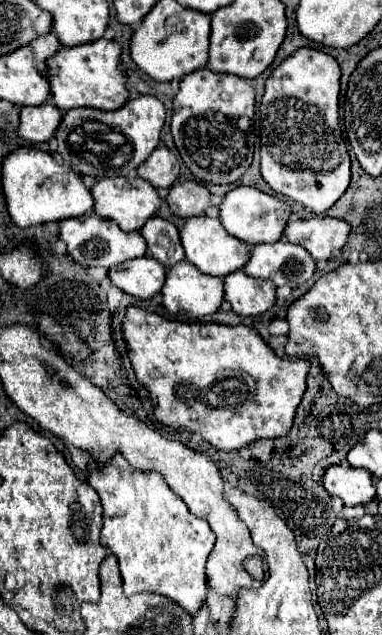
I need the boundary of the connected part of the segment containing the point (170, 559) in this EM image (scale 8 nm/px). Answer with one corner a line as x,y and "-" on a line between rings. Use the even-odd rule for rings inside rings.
121,453
97,467
97,471
89,473
87,483
101,497
101,545
111,549
119,561
125,595
159,593
195,615
209,591
205,563
215,545
215,533
211,533
207,521
187,509
185,501
169,489
159,473
133,469

